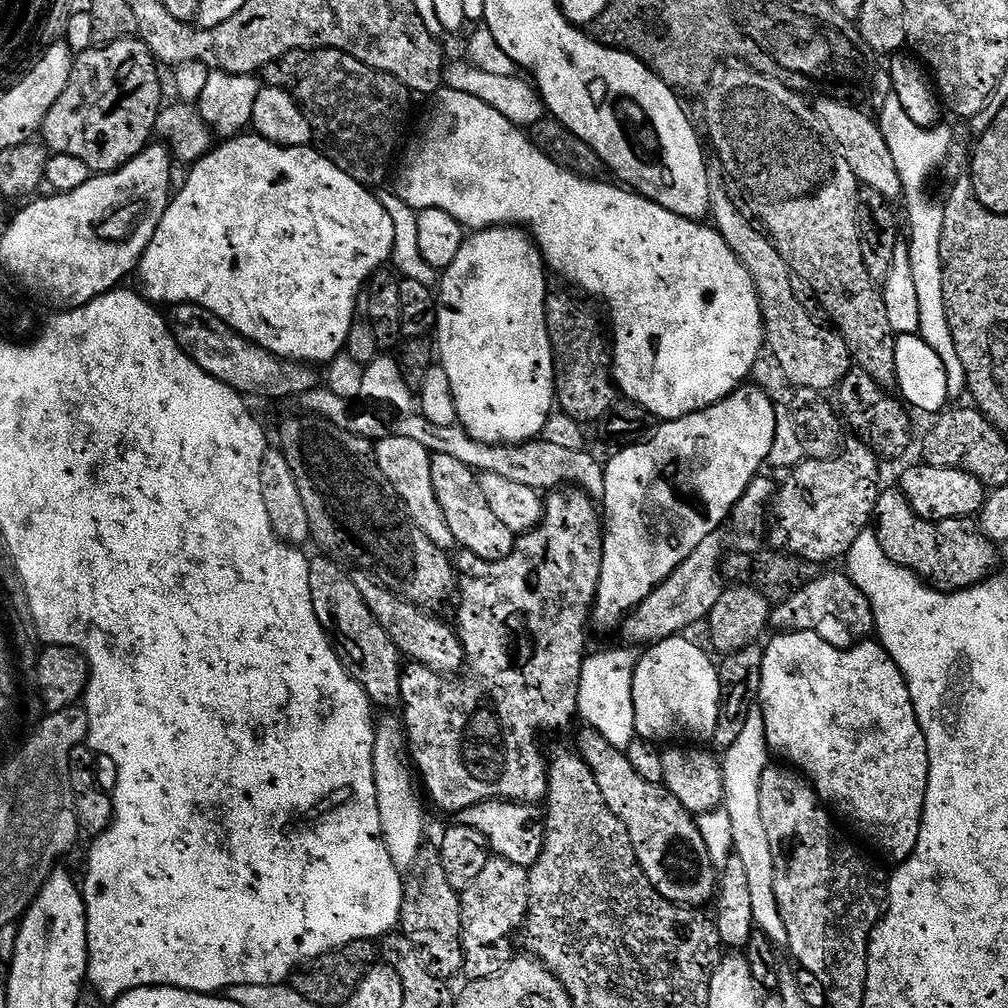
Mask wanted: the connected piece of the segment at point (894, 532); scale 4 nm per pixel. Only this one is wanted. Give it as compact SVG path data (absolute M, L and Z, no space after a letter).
M885 487L876 499L874 532L875 528L880 535L877 536L878 543L894 563L910 569L921 578L927 578L941 590L960 592L995 573L992 571L996 568L997 545L988 539L975 519L923 520L899 487Z

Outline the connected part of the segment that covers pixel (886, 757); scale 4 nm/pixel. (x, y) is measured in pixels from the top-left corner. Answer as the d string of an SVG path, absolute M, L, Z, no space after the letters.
M788 630L785 636L776 636L764 648L764 661L762 662L762 682L760 683L759 711L764 714L764 729L768 739L768 747L776 752L784 760L793 764L793 769L799 770L810 781L821 801L837 817L845 816L848 824L868 844L873 844L888 860L903 862L912 856L914 846L918 842L920 823L924 813L926 802L926 790L928 789L928 775L930 774L930 762L928 761L928 747L924 731L920 725L920 719L916 717L916 711L910 698L910 690L906 686L904 676L898 670L898 666L890 658L888 651L878 642L872 644L860 644L857 648L848 648L843 652L835 648L828 640L823 640L820 632L797 632Z

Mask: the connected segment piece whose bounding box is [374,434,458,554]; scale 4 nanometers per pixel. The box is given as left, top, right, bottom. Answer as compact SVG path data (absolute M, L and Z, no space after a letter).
M390 434L385 440L375 441L374 451L382 474L386 474L386 478L394 486L394 490L400 496L400 503L404 505L416 527L432 539L438 550L449 554L455 553L458 548L456 539L454 534L450 534L446 514L442 514L442 506L434 494L433 453L429 452L424 443L413 442L410 438L402 438L395 434Z

